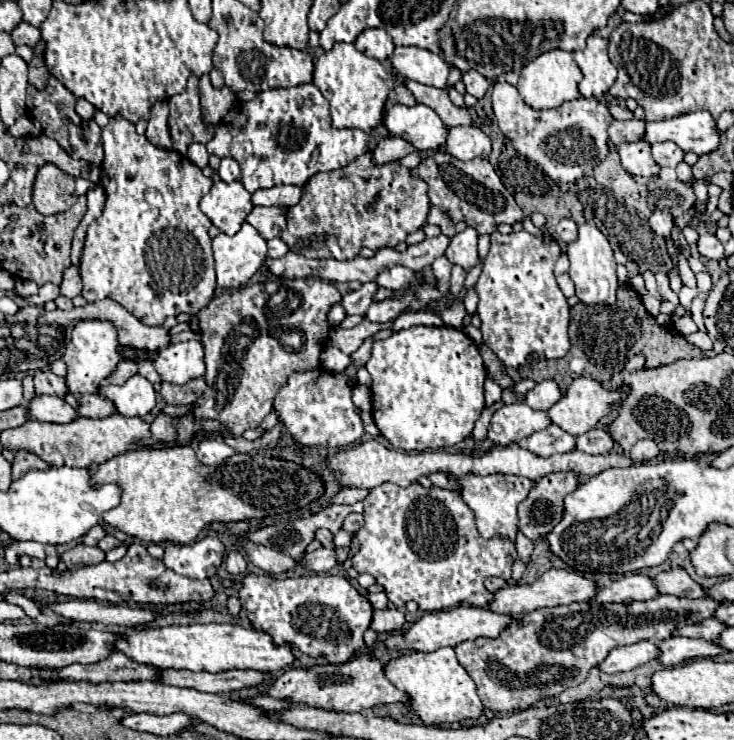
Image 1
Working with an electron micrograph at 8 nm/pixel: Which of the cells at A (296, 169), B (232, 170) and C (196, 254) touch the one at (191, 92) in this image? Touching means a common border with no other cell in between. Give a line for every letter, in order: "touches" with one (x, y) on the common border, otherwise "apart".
A: touches (213, 134)
B: apart
C: touches (178, 152)

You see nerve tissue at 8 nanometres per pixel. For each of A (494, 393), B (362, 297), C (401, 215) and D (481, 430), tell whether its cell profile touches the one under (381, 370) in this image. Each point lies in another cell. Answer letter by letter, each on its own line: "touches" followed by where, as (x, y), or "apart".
A: touches (484, 391)
B: apart
C: apart
D: touches (477, 420)

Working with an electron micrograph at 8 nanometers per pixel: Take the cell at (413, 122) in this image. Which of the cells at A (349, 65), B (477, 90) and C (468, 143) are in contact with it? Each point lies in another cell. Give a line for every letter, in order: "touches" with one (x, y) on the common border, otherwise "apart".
A: touches (384, 111)
B: apart
C: touches (445, 138)

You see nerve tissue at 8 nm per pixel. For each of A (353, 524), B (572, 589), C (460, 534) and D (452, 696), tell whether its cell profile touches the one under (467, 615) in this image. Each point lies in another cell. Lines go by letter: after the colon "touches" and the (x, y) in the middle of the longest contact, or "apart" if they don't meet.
A: apart
B: touches (498, 613)
C: touches (445, 609)
D: touches (433, 650)

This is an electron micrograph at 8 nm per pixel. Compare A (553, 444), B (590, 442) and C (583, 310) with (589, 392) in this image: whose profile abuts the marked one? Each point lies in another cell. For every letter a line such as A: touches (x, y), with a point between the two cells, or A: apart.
A: touches (564, 429)
B: touches (587, 430)
C: touches (597, 381)

